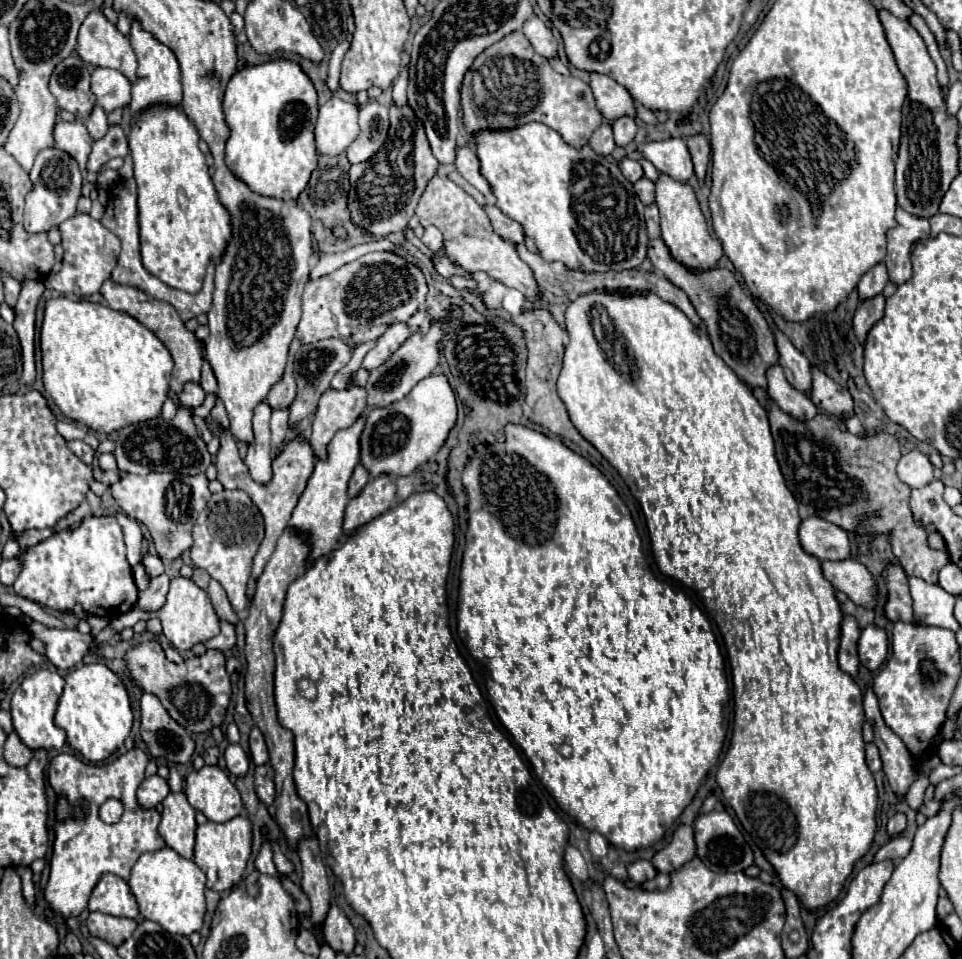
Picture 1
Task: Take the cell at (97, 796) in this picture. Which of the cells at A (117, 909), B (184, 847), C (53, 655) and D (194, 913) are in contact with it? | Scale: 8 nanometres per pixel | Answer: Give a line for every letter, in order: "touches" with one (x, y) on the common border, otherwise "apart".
A: touches (99, 880)
B: touches (159, 832)
C: apart
D: touches (139, 857)

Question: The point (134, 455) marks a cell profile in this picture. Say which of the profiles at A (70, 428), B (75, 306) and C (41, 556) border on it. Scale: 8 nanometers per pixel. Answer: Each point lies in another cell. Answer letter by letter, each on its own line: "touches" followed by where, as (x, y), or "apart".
A: apart
B: touches (135, 422)
C: apart

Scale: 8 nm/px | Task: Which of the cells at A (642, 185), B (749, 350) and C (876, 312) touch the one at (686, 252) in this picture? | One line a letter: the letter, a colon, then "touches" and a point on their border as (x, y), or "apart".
A: touches (654, 192)
B: touches (680, 260)
C: apart

